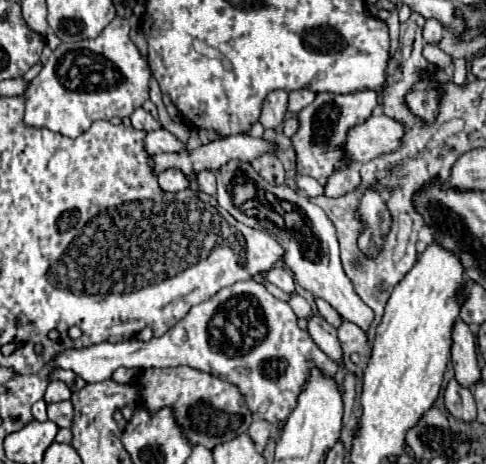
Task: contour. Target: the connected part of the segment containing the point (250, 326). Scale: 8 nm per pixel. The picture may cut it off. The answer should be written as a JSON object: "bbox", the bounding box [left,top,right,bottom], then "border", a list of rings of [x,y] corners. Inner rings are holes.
{"bbox":[47,278,339,424],"border":[[[253,278],[235,282],[219,290],[213,298],[193,306],[185,318],[159,338],[151,338],[149,342],[103,342],[81,350],[65,350],[53,358],[47,368],[69,368],[85,382],[103,382],[121,366],[143,370],[183,364],[235,384],[245,396],[251,412],[257,412],[259,406],[269,400],[271,406],[263,418],[273,424],[291,414],[311,368],[321,370],[325,376],[335,376],[339,370],[339,364],[331,362],[331,358],[315,346],[309,332],[297,326],[297,316],[291,306],[277,300]]]}

